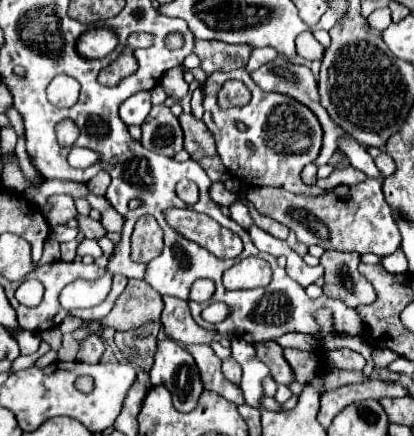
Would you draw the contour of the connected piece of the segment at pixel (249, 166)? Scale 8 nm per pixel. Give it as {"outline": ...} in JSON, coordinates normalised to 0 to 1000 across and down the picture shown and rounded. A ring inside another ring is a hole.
{"outline":[[[568,158],[548,167],[510,167],[500,186],[486,200],[490,209],[490,278],[505,291],[505,300],[519,310],[524,351],[534,356],[539,378],[548,392],[577,411],[592,415],[601,429],[679,429],[717,447],[746,447],[746,452],[775,452],[785,447],[785,433],[771,433],[761,424],[739,424],[727,415],[727,388],[742,374],[756,374],[775,346],[780,328],[780,296],[761,268],[761,259],[737,245],[732,236],[717,236],[713,227],[684,218],[684,213],[640,213],[630,209],[611,181],[597,172],[592,158]],[[548,181],[582,181],[597,204],[606,209],[606,232],[572,250],[529,250],[524,245],[524,209]],[[568,278],[582,278],[597,287],[597,300],[577,300],[568,291]],[[606,323],[616,333],[616,346],[601,346],[592,328]]]}

